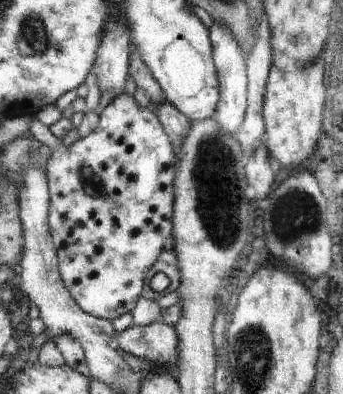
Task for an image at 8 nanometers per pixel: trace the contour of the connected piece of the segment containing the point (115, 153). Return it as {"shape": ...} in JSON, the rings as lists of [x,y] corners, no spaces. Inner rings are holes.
{"shape":[[[122,93],[120,97],[116,97],[104,111],[99,115],[98,127],[87,137],[82,137],[76,143],[65,146],[63,139],[57,138],[51,133],[48,127],[45,127],[37,119],[30,121],[29,132],[39,143],[50,149],[50,157],[48,157],[46,176],[48,177],[48,189],[50,189],[50,211],[48,222],[51,230],[51,237],[54,248],[56,249],[58,259],[58,269],[61,276],[62,284],[68,291],[68,294],[74,299],[74,302],[84,311],[84,313],[98,317],[98,319],[108,319],[113,321],[125,313],[132,312],[138,299],[140,299],[143,291],[146,271],[150,271],[150,267],[158,261],[160,251],[169,247],[168,237],[171,235],[172,217],[174,217],[174,175],[176,175],[177,157],[174,155],[172,145],[168,139],[168,135],[164,132],[160,121],[155,113],[150,109],[142,109],[137,105],[134,98],[126,93]]]}

